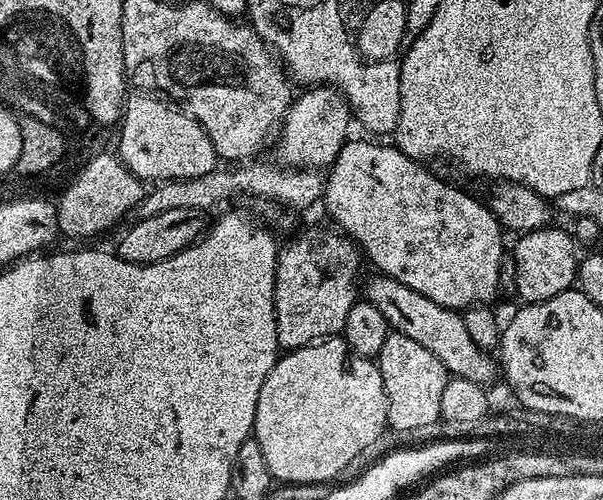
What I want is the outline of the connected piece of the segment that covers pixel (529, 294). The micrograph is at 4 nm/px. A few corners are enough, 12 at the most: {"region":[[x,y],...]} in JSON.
{"region":[[556,225],[511,248],[516,298],[547,301],[570,290],[579,247]]}

